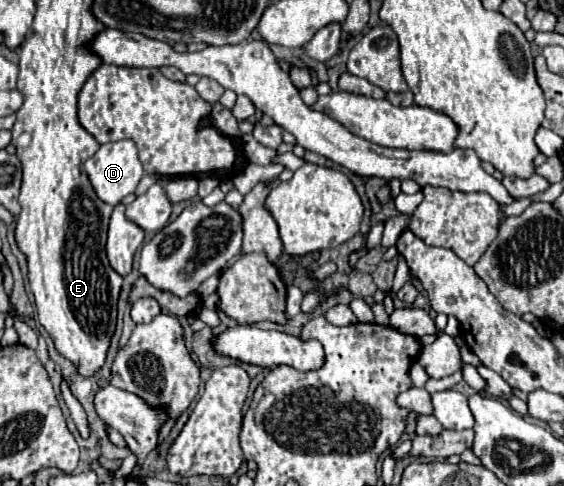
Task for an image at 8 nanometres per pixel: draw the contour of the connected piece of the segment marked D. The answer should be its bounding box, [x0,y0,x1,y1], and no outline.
[84,139,144,205]

